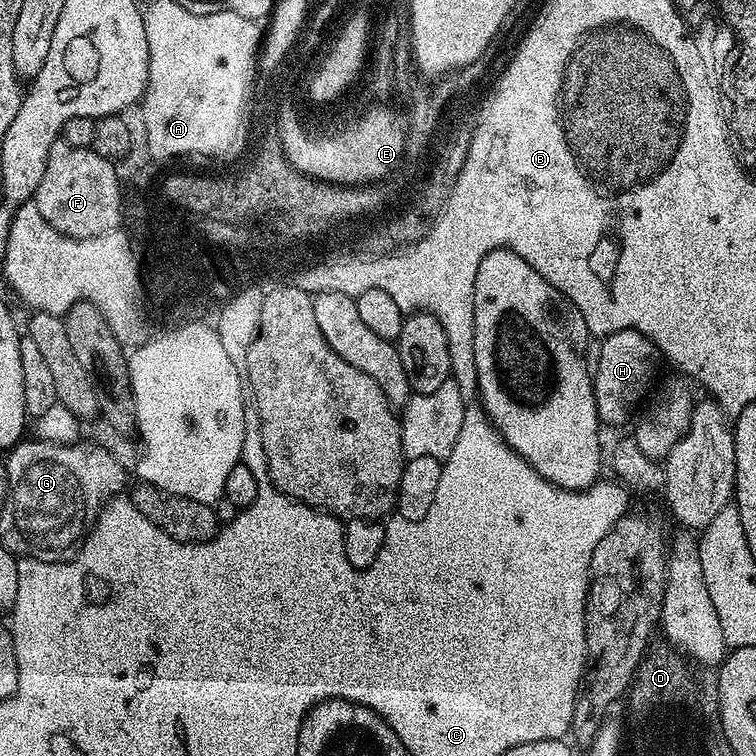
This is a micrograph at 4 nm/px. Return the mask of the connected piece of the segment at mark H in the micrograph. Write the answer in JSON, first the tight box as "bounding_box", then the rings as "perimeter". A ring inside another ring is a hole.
{"bounding_box":[592,328,662,426],"perimeter":[[[633,328],[618,330],[614,334],[603,337],[599,344],[600,353],[597,354],[596,360],[594,356],[592,393],[594,402],[598,406],[600,423],[604,426],[624,424],[628,420],[628,415],[632,411],[635,413],[645,397],[649,395],[653,387],[652,379],[655,378],[660,364],[662,365],[662,357],[654,342],[650,342],[650,338],[638,334],[638,330]]]}

